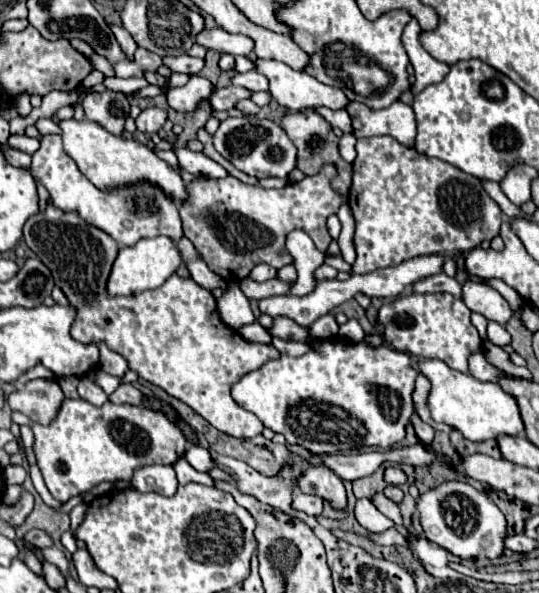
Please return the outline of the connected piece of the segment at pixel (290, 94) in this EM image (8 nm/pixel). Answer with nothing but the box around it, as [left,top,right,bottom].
[255,58,349,112]

